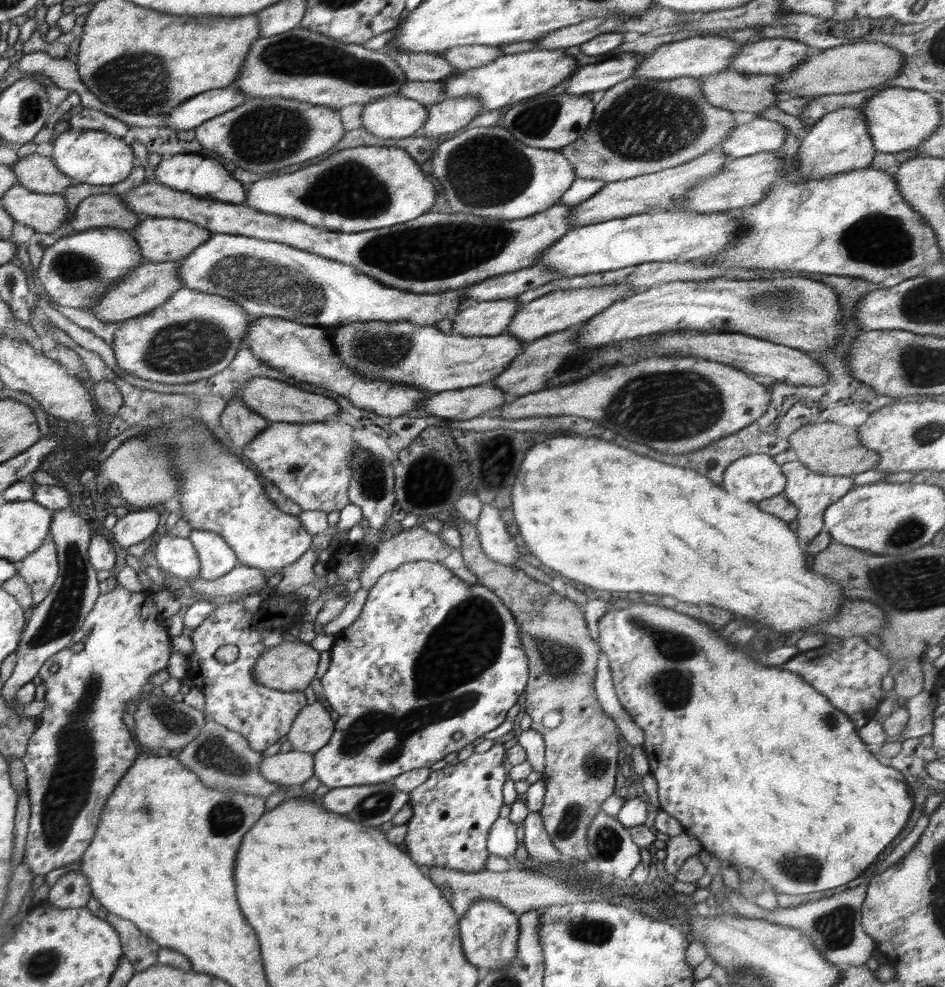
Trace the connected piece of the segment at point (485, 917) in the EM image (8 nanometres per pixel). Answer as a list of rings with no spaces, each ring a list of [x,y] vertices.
[[[490,898],[476,899],[459,918],[459,932],[467,962],[481,971],[503,970],[513,963],[518,949],[519,917],[506,906]]]

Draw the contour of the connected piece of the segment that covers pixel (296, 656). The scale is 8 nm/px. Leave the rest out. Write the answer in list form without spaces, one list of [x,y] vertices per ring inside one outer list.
[[[283,641],[274,647],[267,647],[264,649],[264,653],[260,653],[260,657],[256,659],[254,668],[252,668],[252,674],[254,674],[254,680],[262,686],[268,686],[286,693],[301,692],[316,677],[319,660],[320,652],[309,643]]]

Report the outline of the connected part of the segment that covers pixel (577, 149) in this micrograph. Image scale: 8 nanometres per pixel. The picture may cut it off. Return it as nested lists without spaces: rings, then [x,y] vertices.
[[[680,77],[670,81],[630,78],[605,90],[604,96],[594,106],[586,132],[560,151],[572,164],[576,179],[592,178],[609,183],[690,162],[697,156],[718,148],[736,125],[732,110],[712,106],[706,96],[702,96],[698,78]]]

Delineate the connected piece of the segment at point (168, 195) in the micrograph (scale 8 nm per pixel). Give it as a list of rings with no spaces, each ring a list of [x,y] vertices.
[[[144,181],[134,189],[122,194],[125,202],[129,204],[129,210],[138,216],[154,218],[176,218],[194,222],[202,228],[208,229],[213,233],[230,233],[233,235],[246,235],[252,238],[262,240],[281,242],[293,246],[300,250],[312,254],[318,254],[324,258],[342,262],[357,268],[362,274],[374,278],[384,286],[403,289],[404,292],[411,293],[440,293],[446,290],[455,290],[467,285],[473,285],[480,281],[512,271],[520,270],[536,264],[536,261],[542,257],[544,249],[548,249],[554,241],[570,229],[578,226],[570,226],[569,213],[570,206],[558,202],[549,209],[543,210],[539,214],[519,220],[501,220],[479,218],[461,213],[453,214],[436,214],[436,212],[427,212],[415,220],[402,222],[394,226],[383,229],[374,229],[362,231],[361,233],[340,233],[339,231],[327,231],[323,228],[310,226],[306,222],[277,215],[270,215],[255,212],[245,206],[244,203],[232,204],[210,200],[204,197],[198,197],[192,193],[183,193],[182,191],[170,188],[166,185]]]

